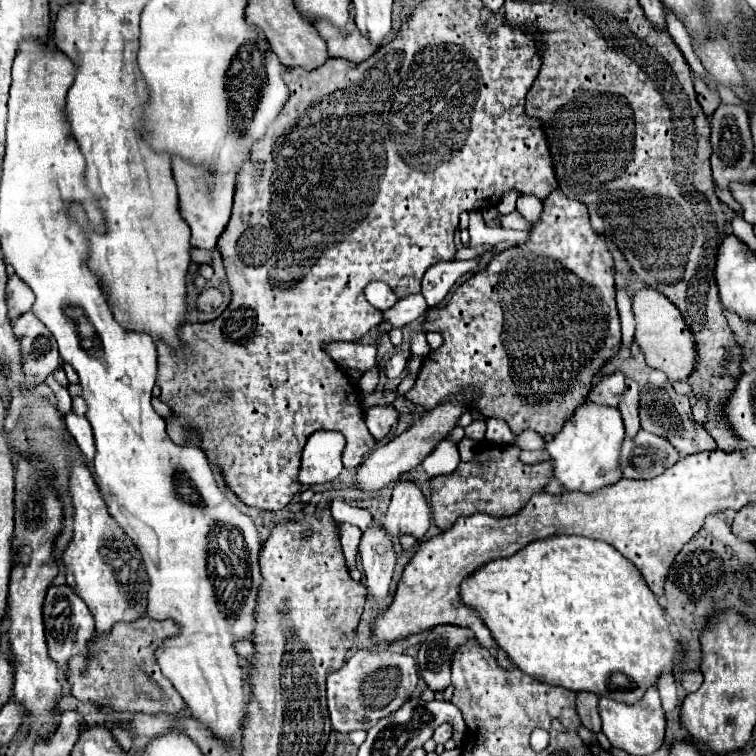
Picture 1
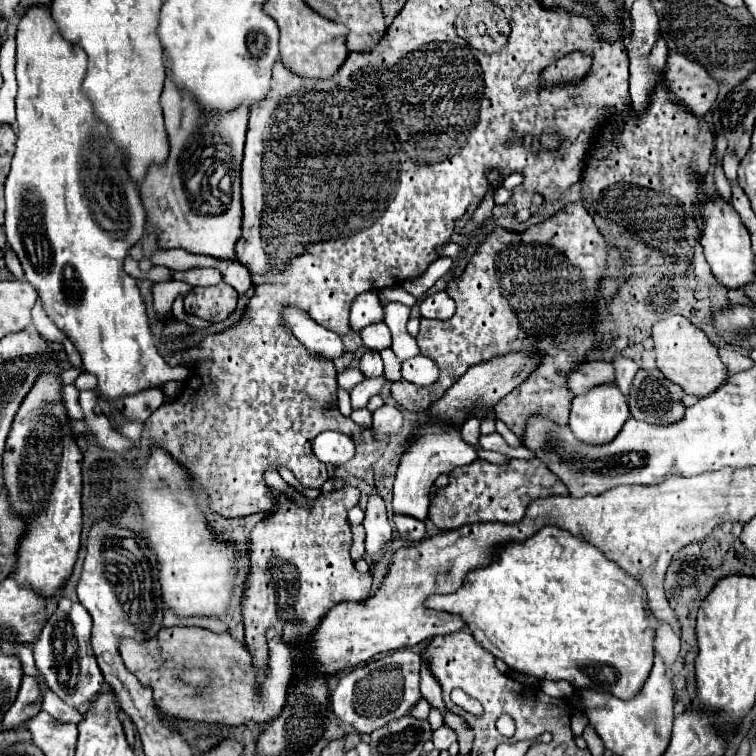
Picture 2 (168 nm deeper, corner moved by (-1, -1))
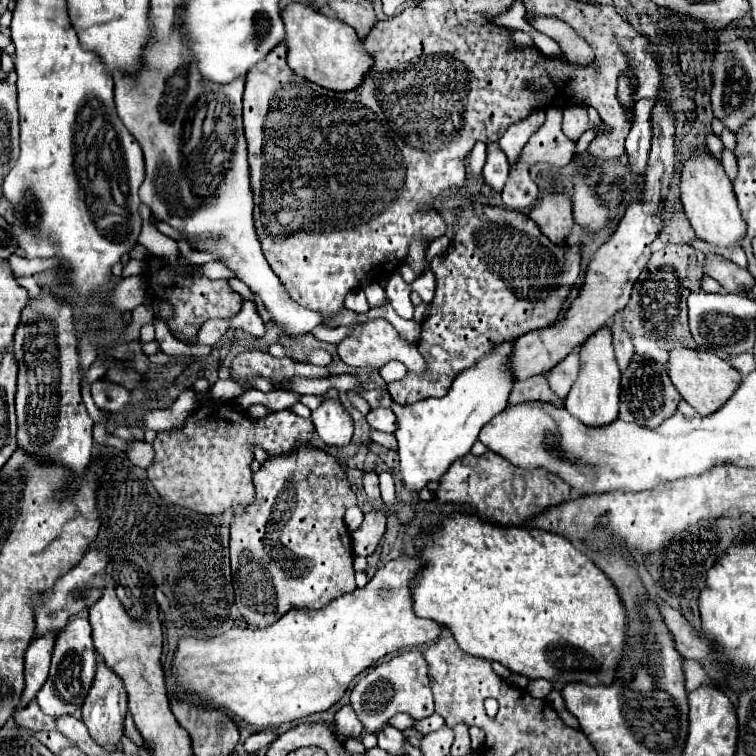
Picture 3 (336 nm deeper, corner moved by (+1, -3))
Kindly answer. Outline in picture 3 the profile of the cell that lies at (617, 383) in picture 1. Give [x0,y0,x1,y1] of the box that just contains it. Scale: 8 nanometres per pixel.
[545,353,579,399]

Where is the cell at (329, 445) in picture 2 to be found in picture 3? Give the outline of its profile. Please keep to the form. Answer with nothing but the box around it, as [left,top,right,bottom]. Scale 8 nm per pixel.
[313,399,353,447]

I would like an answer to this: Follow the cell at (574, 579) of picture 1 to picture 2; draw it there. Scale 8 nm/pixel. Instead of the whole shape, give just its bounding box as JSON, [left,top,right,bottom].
[427,527,659,699]

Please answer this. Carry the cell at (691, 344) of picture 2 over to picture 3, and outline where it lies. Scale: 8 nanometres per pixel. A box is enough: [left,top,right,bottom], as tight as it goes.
[669,345,741,415]

